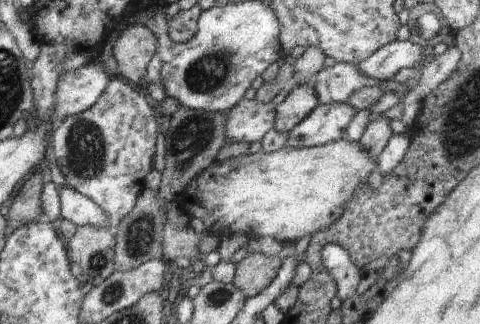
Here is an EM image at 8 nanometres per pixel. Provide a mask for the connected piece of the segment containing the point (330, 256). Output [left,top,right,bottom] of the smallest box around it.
[321,244,363,302]

